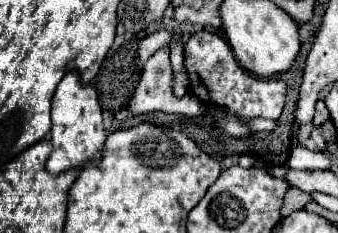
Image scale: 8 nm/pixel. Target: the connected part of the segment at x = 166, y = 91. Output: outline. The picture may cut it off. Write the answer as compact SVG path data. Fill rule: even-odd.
M158 49L142 67L138 79L138 95L134 91L130 111L134 115L148 111L164 111L164 113L184 113L188 117L200 117L204 113L204 105L186 93L184 99L176 99L172 93L172 69L170 69L170 49Z

